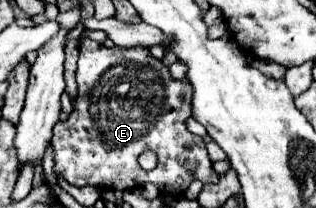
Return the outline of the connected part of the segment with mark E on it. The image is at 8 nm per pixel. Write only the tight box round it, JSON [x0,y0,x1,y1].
[53,40,219,192]

